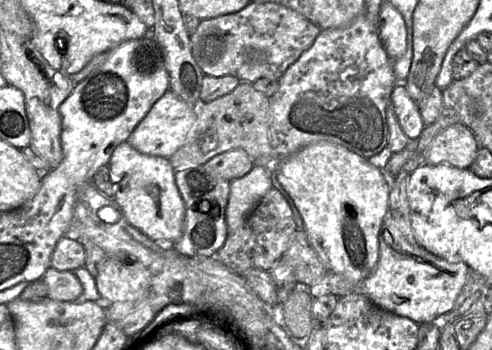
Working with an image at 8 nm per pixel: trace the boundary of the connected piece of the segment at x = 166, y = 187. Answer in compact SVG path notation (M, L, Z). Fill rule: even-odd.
M128 141L113 151L109 166L114 185L114 199L127 221L156 242L172 246L183 233L185 205L175 183L175 169L166 157L147 155L136 150Z

